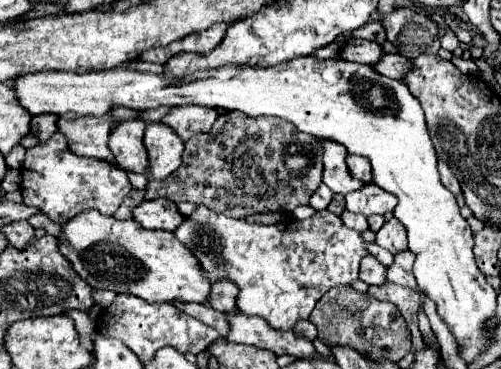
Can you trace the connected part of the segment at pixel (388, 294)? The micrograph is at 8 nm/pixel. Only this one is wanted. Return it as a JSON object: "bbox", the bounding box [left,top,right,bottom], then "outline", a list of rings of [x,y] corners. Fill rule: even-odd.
{"bbox":[368,283,424,351],"outline":[[[384,283],[380,287],[370,287],[368,291],[372,297],[380,299],[380,301],[388,301],[388,303],[394,303],[402,317],[406,319],[408,323],[408,329],[412,333],[412,345],[416,351],[424,349],[424,339],[422,339],[422,333],[418,331],[418,321],[416,321],[416,315],[418,311],[422,309],[422,293],[416,291],[416,289],[410,289],[410,287],[402,287],[402,285],[396,285],[396,283]]]}

